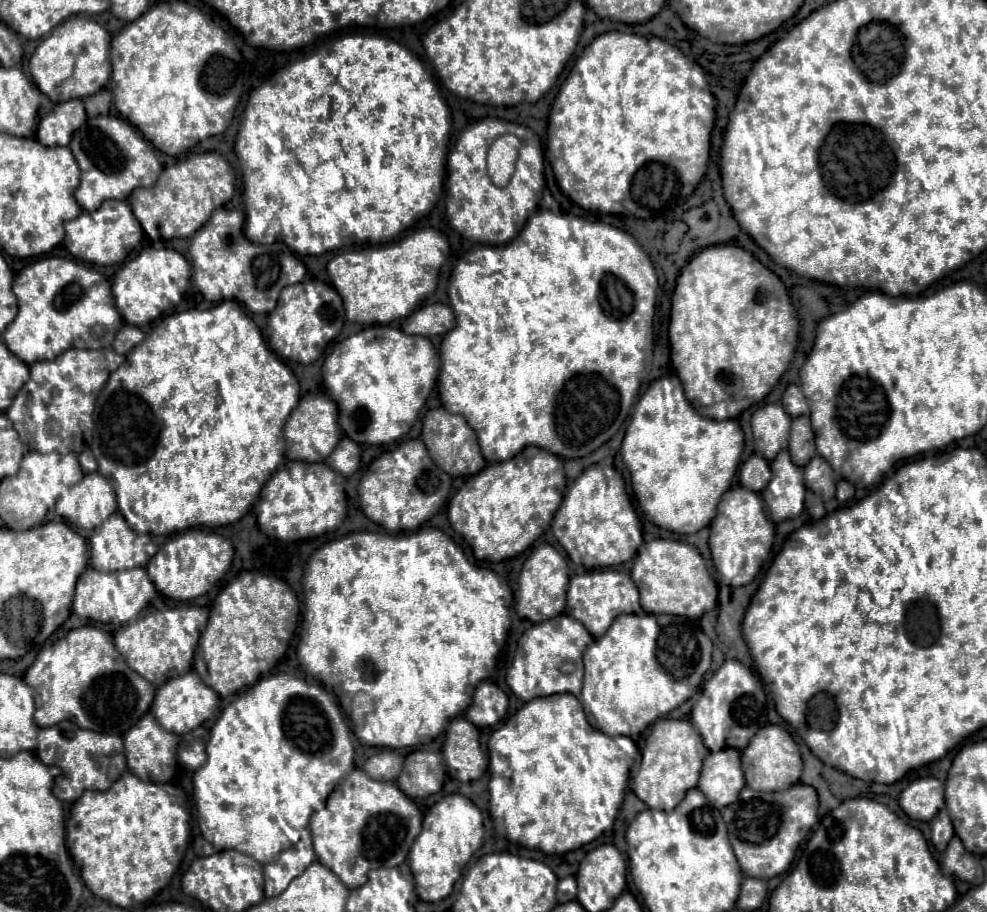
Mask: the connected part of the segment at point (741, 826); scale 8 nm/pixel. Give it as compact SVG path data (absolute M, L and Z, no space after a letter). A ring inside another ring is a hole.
M796 783L782 793L762 793L744 787L740 799L722 809L722 819L728 825L730 845L742 873L746 877L770 879L784 873L792 865L798 843L806 839L818 819L818 795L814 787L802 783Z

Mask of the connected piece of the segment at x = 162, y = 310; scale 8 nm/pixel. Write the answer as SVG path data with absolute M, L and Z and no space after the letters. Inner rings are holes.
M146 247L134 259L124 263L122 269L116 273L112 285L114 303L128 325L144 327L154 319L170 313L180 303L188 287L188 281L190 281L190 265L184 259L184 255L180 255L174 249Z

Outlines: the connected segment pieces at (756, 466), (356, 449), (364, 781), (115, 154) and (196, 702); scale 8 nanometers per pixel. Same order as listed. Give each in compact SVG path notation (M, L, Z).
M752 455L740 467L740 483L750 491L762 491L768 485L770 477L772 473L768 461L762 455Z
M342 437L334 453L330 453L330 457L326 459L326 465L344 475L354 473L360 465L360 445L350 441L348 437Z
M354 769L330 793L326 807L310 817L310 831L318 861L354 889L366 883L370 869L404 863L414 837L422 831L422 813L392 781L376 781L362 769Z
M100 115L88 119L72 137L70 149L80 167L80 185L76 201L84 211L94 211L106 199L128 199L132 189L150 187L158 179L162 165L148 141L122 117Z
M188 671L186 675L174 677L158 687L150 713L158 719L158 723L164 729L168 729L176 735L184 735L184 733L192 731L194 727L202 725L208 717L212 717L216 705L218 705L218 695L198 677L198 673Z

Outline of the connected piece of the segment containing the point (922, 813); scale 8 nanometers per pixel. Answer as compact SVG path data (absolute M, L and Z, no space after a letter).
M936 777L912 781L898 799L902 811L916 821L930 821L944 807L944 785Z

